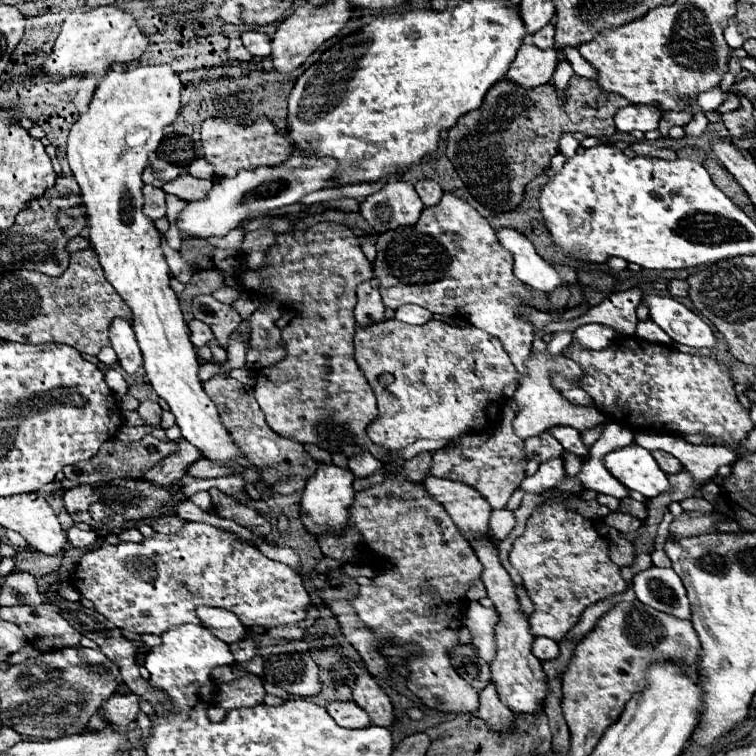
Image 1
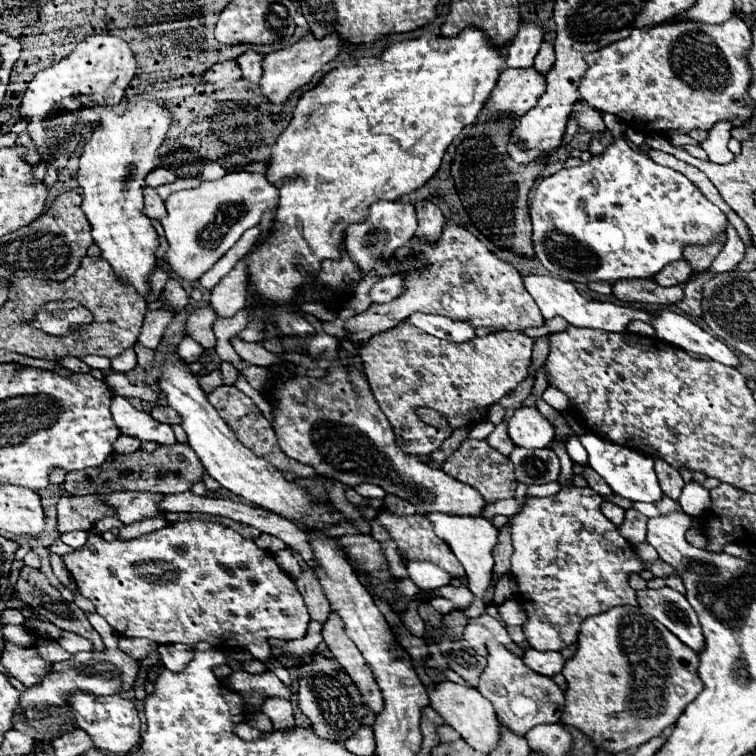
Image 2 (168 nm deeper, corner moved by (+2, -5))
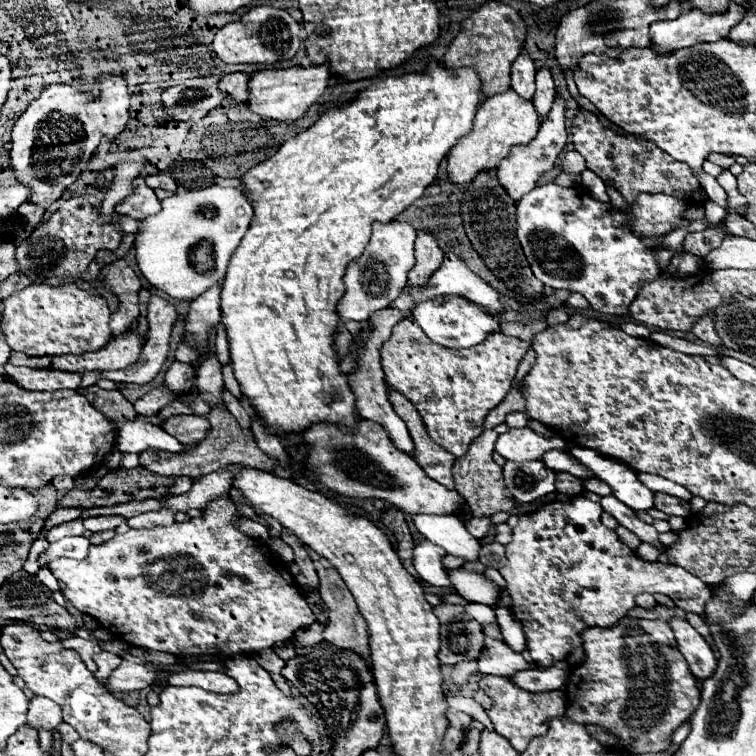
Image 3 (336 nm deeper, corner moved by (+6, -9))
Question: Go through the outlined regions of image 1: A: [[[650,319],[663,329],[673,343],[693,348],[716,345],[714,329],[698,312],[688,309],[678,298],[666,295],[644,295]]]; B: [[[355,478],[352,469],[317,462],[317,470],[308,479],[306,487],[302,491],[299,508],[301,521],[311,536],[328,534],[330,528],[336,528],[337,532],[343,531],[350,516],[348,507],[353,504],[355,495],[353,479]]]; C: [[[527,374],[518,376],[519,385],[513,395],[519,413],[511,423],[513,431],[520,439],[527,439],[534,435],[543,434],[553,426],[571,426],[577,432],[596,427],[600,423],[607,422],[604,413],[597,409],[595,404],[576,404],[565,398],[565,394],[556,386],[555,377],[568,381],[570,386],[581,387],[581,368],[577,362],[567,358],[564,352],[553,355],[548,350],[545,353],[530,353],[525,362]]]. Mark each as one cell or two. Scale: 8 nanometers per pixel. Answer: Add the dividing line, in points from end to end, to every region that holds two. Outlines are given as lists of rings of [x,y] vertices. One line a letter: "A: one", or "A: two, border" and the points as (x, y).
A: one
B: one
C: one

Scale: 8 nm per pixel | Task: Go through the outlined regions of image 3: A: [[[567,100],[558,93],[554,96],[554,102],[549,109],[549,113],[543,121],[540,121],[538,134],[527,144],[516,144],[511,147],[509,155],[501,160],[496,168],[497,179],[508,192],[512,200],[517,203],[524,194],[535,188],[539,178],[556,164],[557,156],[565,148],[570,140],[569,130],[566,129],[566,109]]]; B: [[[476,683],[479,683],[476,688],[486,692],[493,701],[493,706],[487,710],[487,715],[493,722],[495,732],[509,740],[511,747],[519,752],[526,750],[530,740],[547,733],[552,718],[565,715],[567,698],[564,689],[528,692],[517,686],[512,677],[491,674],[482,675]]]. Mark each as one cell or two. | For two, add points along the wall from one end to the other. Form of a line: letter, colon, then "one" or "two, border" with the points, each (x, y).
A: one
B: one

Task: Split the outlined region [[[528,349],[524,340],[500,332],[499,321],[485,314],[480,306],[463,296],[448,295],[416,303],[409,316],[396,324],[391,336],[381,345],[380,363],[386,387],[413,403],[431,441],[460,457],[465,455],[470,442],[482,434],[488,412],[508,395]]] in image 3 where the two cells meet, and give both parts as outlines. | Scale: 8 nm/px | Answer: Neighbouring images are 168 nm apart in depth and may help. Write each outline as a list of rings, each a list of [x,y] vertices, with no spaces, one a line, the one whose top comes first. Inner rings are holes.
[[[458,295],[438,296],[416,303],[409,316],[429,340],[444,348],[468,349],[483,342],[489,334],[500,332],[499,321],[485,314],[480,306],[474,305],[469,299]]]
[[[412,317],[400,320],[393,328],[391,336],[381,345],[380,363],[384,382],[389,391],[406,396],[423,419],[423,425],[431,441],[455,457],[465,455],[469,444],[482,434],[484,418],[508,395],[516,376],[521,359],[526,356],[529,345],[517,337],[494,332],[483,342],[468,349],[450,349],[435,344],[418,328]]]

